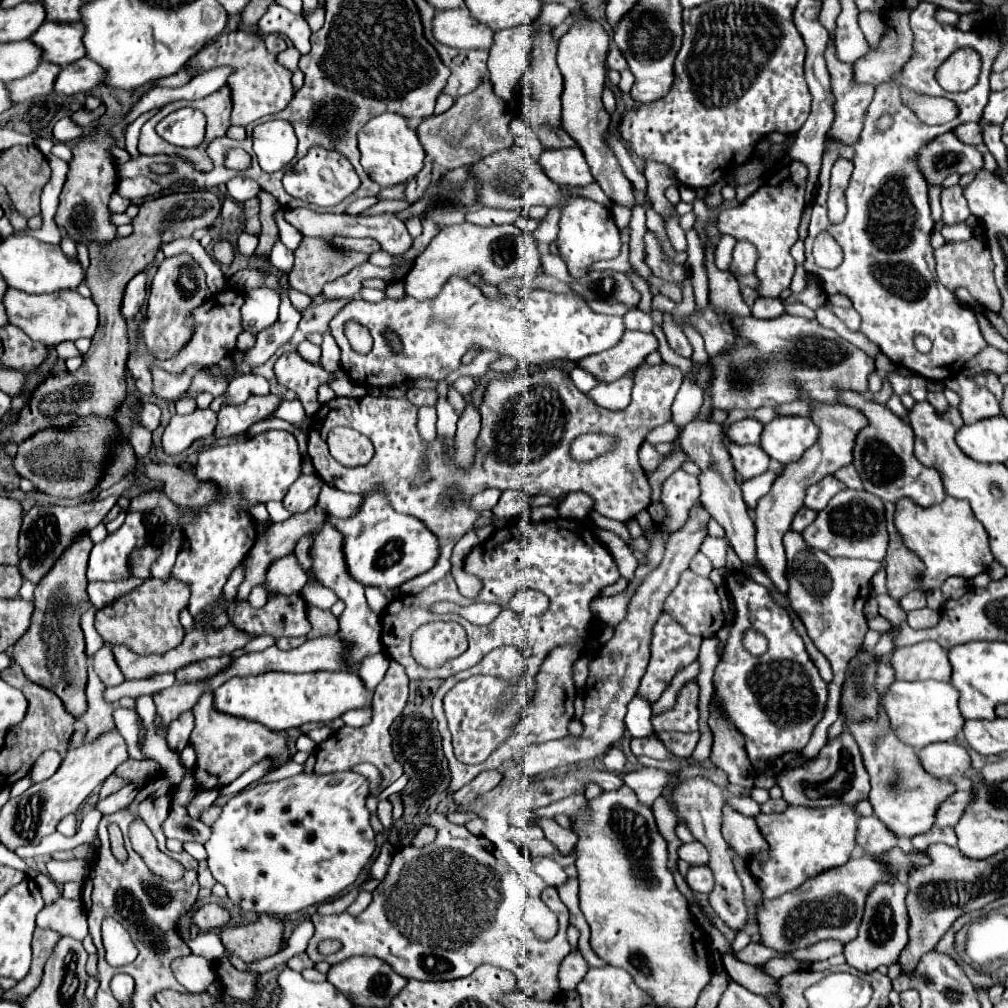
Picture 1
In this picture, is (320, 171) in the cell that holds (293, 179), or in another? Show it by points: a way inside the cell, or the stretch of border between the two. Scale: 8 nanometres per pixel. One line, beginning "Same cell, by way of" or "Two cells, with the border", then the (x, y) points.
Same cell, by way of (313, 176)

